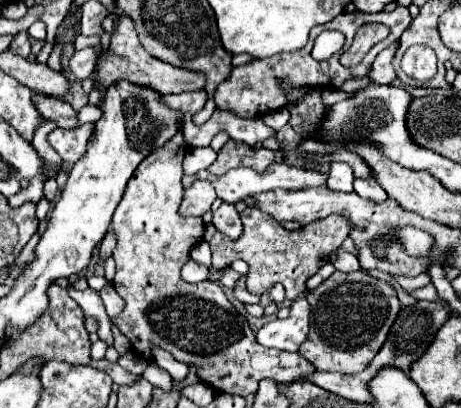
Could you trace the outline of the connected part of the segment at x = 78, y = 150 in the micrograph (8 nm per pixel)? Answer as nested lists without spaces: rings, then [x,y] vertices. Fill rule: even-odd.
[[[92,123],[80,125],[72,131],[54,129],[52,133],[48,133],[48,143],[62,157],[64,167],[70,167],[72,163],[76,163],[76,159],[80,159],[80,155],[84,155],[84,147],[88,145],[90,135],[92,135]]]

